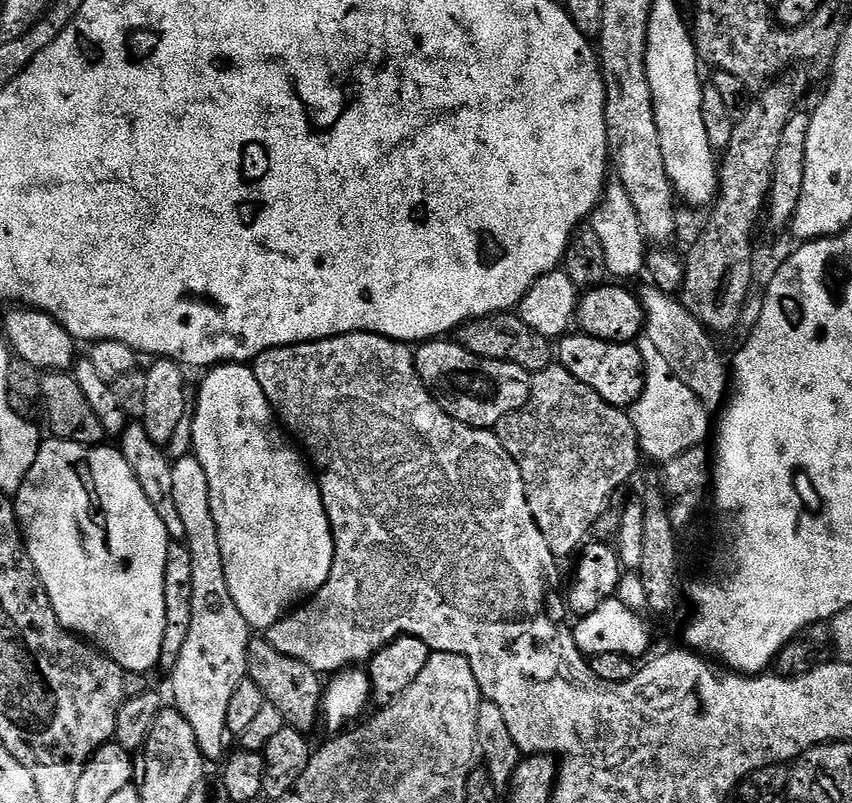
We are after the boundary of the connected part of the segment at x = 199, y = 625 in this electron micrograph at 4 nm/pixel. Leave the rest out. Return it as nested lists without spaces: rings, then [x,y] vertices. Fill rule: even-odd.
[[[194,454],[175,460],[172,469],[174,503],[178,506],[178,515],[182,517],[182,526],[186,529],[183,543],[190,550],[192,617],[186,646],[182,646],[182,654],[170,670],[171,703],[182,714],[182,718],[190,722],[190,730],[194,730],[194,738],[205,761],[220,762],[226,756],[224,736],[229,735],[226,709],[230,707],[234,690],[238,690],[238,682],[246,679],[248,674],[246,654],[250,629],[246,618],[242,618],[242,610],[238,610],[238,606],[234,606],[234,598],[230,598],[230,586],[226,586],[218,526],[214,526],[214,514],[210,514],[210,482],[206,482],[206,470],[202,470],[202,462],[198,462]]]

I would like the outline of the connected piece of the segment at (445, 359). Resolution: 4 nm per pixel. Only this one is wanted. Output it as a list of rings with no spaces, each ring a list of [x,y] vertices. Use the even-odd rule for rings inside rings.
[[[437,338],[423,341],[415,349],[416,369],[432,397],[440,403],[442,410],[450,414],[458,422],[471,428],[495,429],[502,418],[514,414],[519,408],[524,408],[532,393],[533,373],[522,366],[505,360],[487,360],[478,354],[470,354],[470,350],[463,348],[460,343],[452,338]]]

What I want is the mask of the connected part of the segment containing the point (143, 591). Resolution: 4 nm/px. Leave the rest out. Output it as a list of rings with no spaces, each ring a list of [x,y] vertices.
[[[48,438],[43,441],[34,458],[34,466],[26,474],[22,486],[14,493],[16,520],[28,548],[30,562],[34,562],[34,570],[50,598],[50,606],[54,606],[54,614],[58,614],[58,622],[69,632],[83,638],[95,646],[104,655],[110,657],[125,673],[148,672],[159,665],[162,654],[162,634],[166,630],[166,610],[164,609],[164,550],[168,548],[170,537],[162,518],[158,518],[158,510],[150,506],[150,498],[138,486],[138,478],[134,478],[134,470],[126,462],[126,458],[115,447],[89,446],[75,444],[69,440]]]

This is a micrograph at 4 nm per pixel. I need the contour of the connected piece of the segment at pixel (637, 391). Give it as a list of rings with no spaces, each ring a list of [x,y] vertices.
[[[584,333],[572,335],[565,335],[559,341],[558,363],[570,370],[578,382],[590,386],[604,401],[616,407],[632,407],[645,389],[645,364],[639,347],[633,343],[606,342]]]

